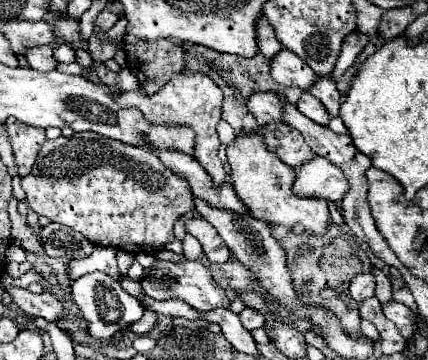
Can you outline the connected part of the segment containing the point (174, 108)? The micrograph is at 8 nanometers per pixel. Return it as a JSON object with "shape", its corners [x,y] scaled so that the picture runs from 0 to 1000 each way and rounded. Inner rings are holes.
{"shape":[[[425,197],[411,203],[369,258],[341,264],[332,247],[318,253],[290,253],[271,264],[271,281],[280,292],[308,292],[322,297],[350,336],[383,336],[383,342],[411,342],[411,347],[439,347],[458,369],[458,447],[491,481],[500,497],[500,514],[519,514],[528,497],[519,447],[509,442],[509,408],[514,386],[505,369],[505,347],[519,331],[519,247],[477,203],[449,203]]]}

